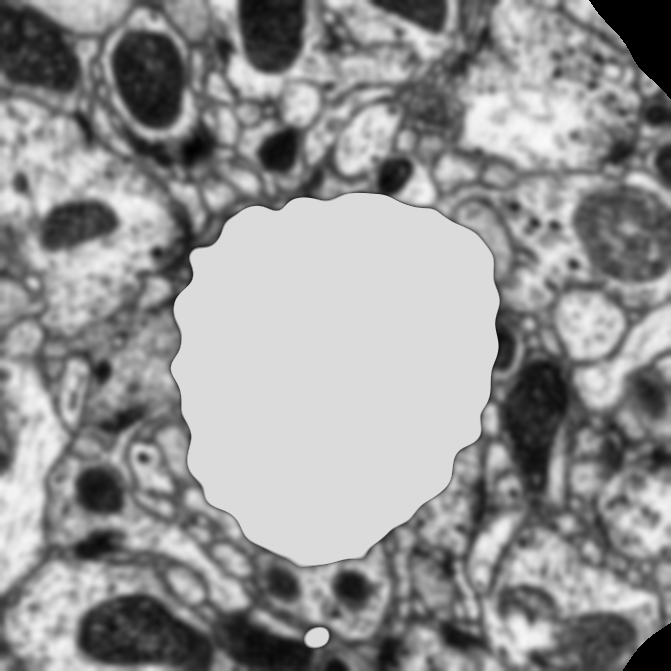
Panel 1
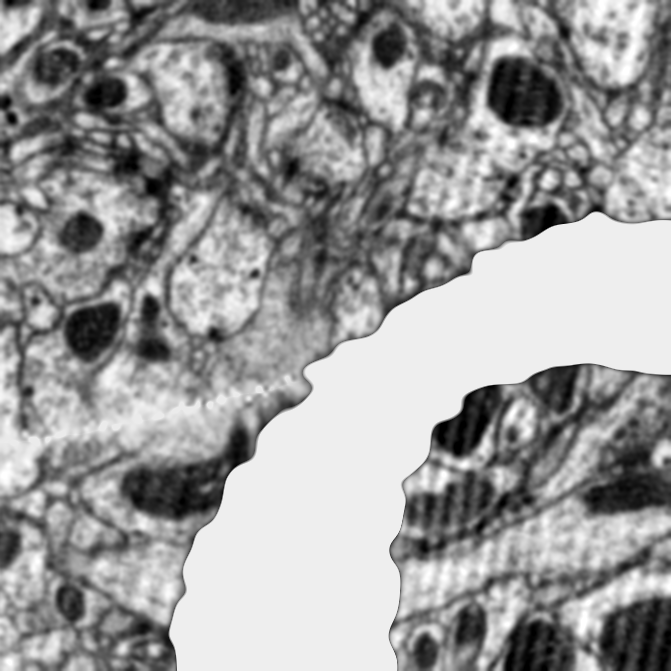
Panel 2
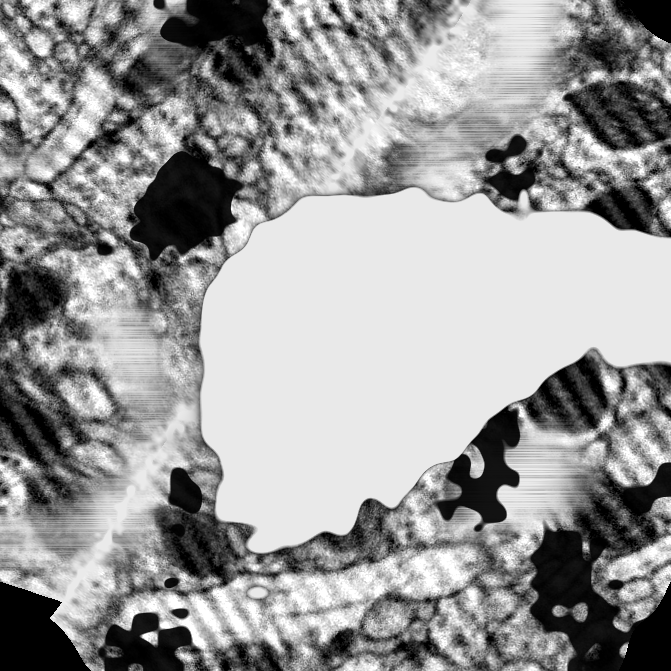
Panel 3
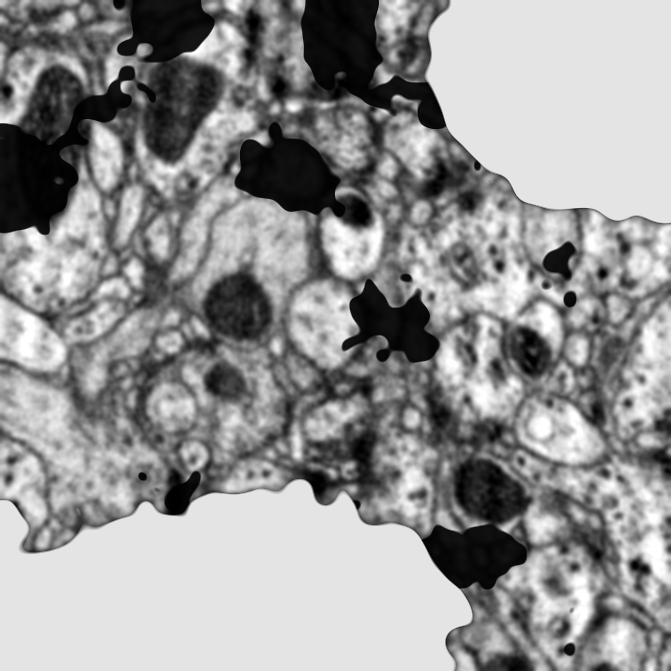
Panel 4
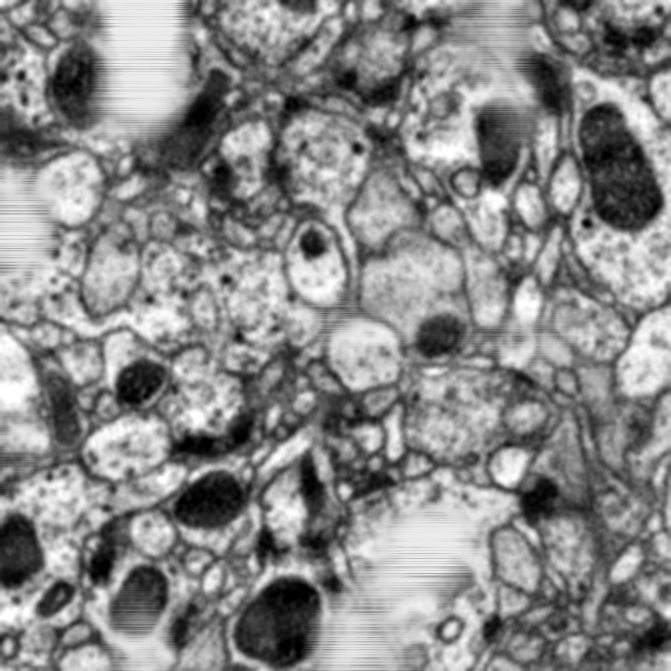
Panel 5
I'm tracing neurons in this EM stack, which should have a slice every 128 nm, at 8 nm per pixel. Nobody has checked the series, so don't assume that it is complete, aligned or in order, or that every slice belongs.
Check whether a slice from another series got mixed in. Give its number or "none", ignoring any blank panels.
2

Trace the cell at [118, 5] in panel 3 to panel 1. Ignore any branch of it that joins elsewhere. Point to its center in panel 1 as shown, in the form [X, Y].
[583, 479]

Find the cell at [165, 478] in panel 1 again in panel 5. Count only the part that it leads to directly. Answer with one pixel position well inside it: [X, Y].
[517, 346]

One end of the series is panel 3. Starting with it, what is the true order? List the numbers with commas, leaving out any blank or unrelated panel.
3, 1, 5, 4

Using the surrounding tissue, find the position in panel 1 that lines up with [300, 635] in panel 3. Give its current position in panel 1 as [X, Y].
[0, 391]

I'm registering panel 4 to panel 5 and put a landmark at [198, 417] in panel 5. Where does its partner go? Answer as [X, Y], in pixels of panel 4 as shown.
[488, 399]

